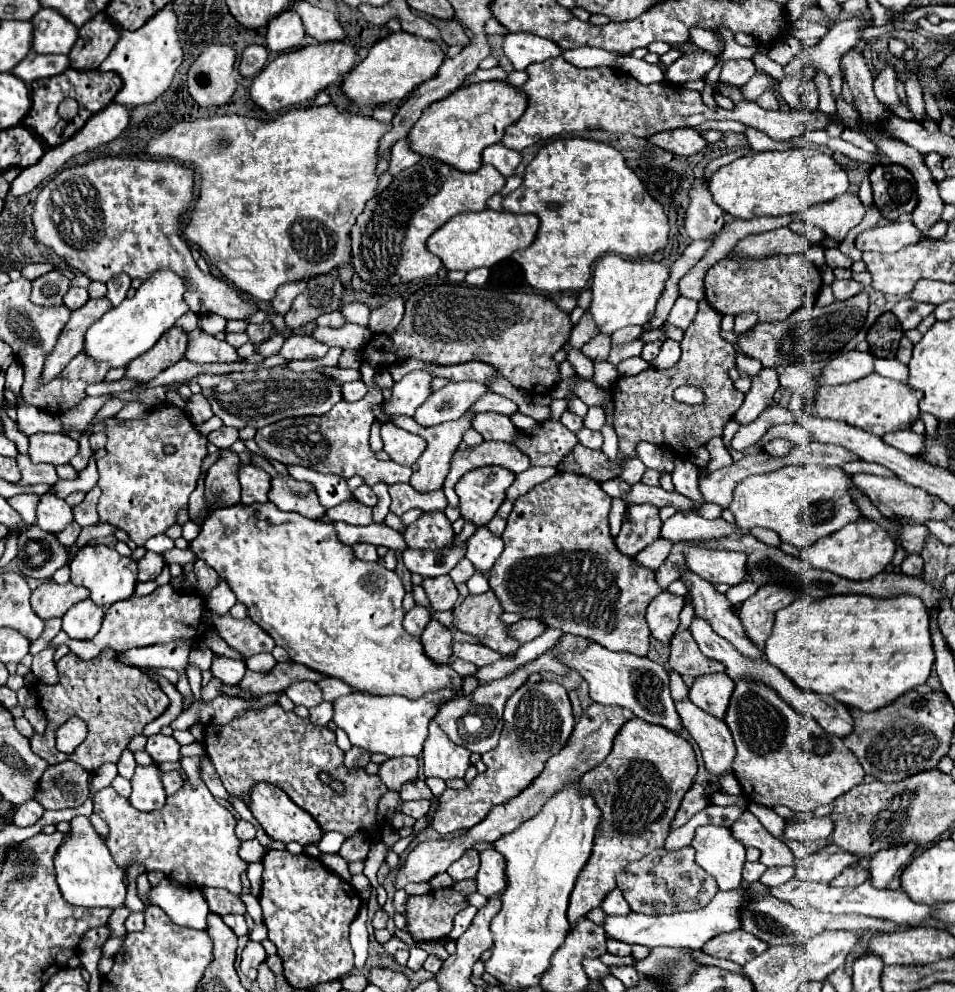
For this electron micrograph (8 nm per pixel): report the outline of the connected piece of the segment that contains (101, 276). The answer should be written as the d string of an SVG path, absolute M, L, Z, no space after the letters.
M103 157L57 173L37 195L33 209L35 237L51 247L69 267L85 273L91 281L107 283L113 275L127 273L131 279L149 279L157 269L171 269L191 287L185 295L189 309L197 315L215 313L229 319L249 319L257 313L253 299L241 299L239 293L225 281L199 271L191 257L189 245L181 235L181 217L193 199L193 171L173 159L131 159Z

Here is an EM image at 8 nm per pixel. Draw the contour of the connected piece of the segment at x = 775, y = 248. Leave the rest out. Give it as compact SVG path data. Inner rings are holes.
M789 227L773 229L767 233L757 233L741 239L737 247L733 249L731 257L765 257L765 255L791 255L791 253L803 253L813 243L801 235L791 233Z

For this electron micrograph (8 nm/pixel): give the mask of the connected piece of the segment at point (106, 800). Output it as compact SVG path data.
M203 755L181 759L181 765L187 773L187 781L175 795L167 797L163 809L159 811L143 813L133 809L129 801L121 797L113 787L95 791L91 795L95 803L95 813L109 825L111 831L105 843L119 865L139 861L147 867L147 871L163 871L177 883L197 887L223 887L233 895L239 895L253 921L263 923L259 901L243 893L243 885L239 879L239 875L245 873L247 863L237 857L237 849L241 845L235 837L237 821L227 807L215 801L215 797L203 783L201 759Z

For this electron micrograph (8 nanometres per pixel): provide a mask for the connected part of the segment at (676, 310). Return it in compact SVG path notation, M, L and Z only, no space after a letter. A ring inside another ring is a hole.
M679 297L667 317L667 323L679 327L679 329L685 329L685 325L689 325L693 321L697 313L697 301L693 299L687 299L687 297Z

